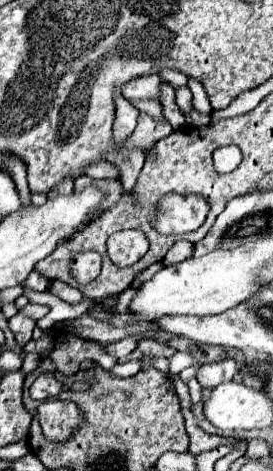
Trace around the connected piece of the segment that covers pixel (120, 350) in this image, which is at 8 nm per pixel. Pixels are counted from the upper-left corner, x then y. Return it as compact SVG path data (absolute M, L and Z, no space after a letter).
M126 337L126 339L122 339L122 341L104 345L104 349L106 349L110 355L114 355L116 359L120 359L120 357L126 357L126 355L136 347L138 341L140 341L140 337Z

